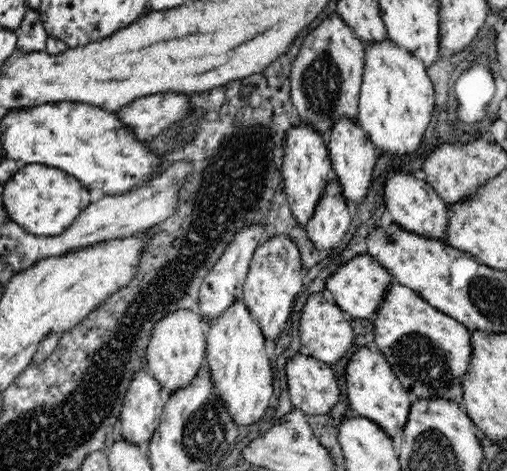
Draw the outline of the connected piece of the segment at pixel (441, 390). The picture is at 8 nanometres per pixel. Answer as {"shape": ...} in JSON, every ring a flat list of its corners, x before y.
{"shape":[[393,283,392,286,387,290,385,294,384,302,380,305,380,308,377,310,377,313,374,317,374,334,375,342,380,348,380,352,386,357,388,363,390,363,390,368,394,371,394,374,398,377,398,380,402,383,402,386,412,394,414,399,422,400,434,400,442,399,448,402,454,402,461,404,463,400,463,380,468,372,468,367,472,358,472,341,471,341,471,332,463,325,460,324,460,321,444,314,443,312,438,311,438,309,432,307,428,304,414,289,402,286,398,283]]}

